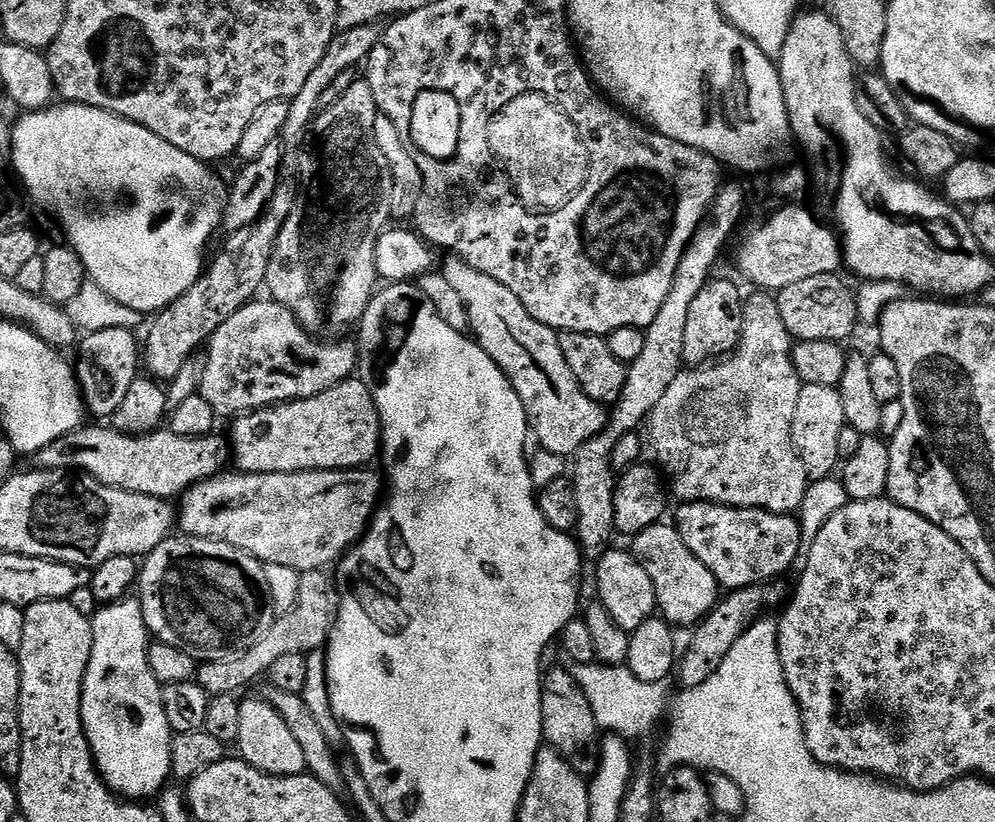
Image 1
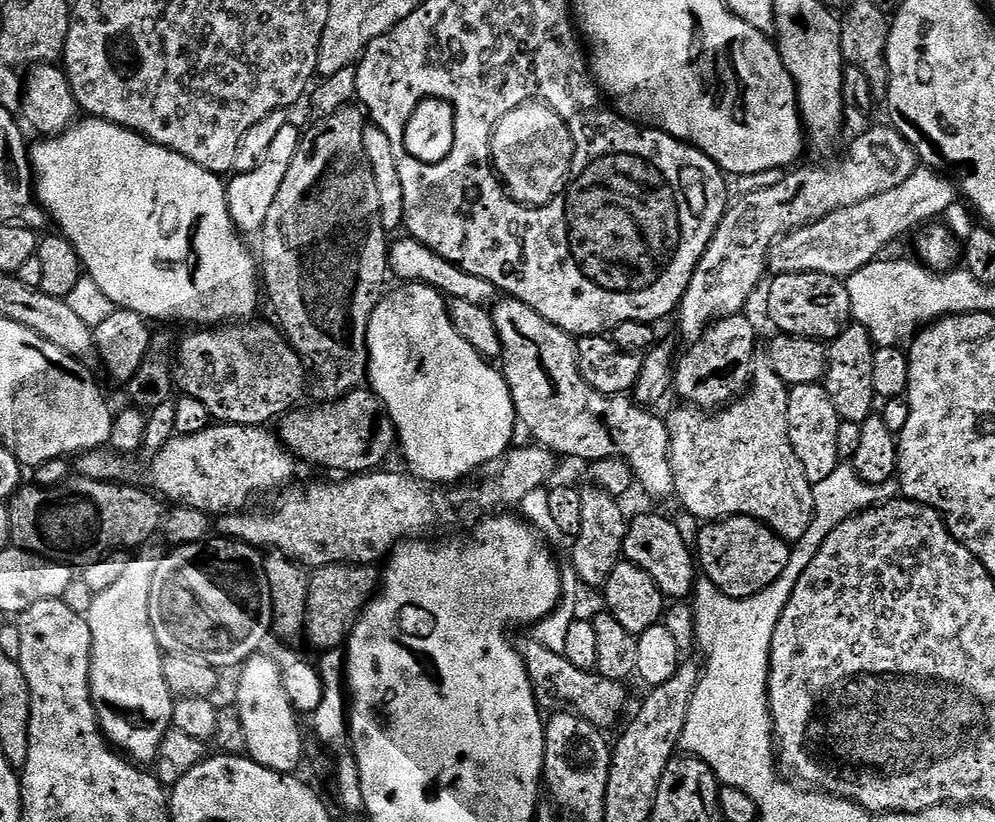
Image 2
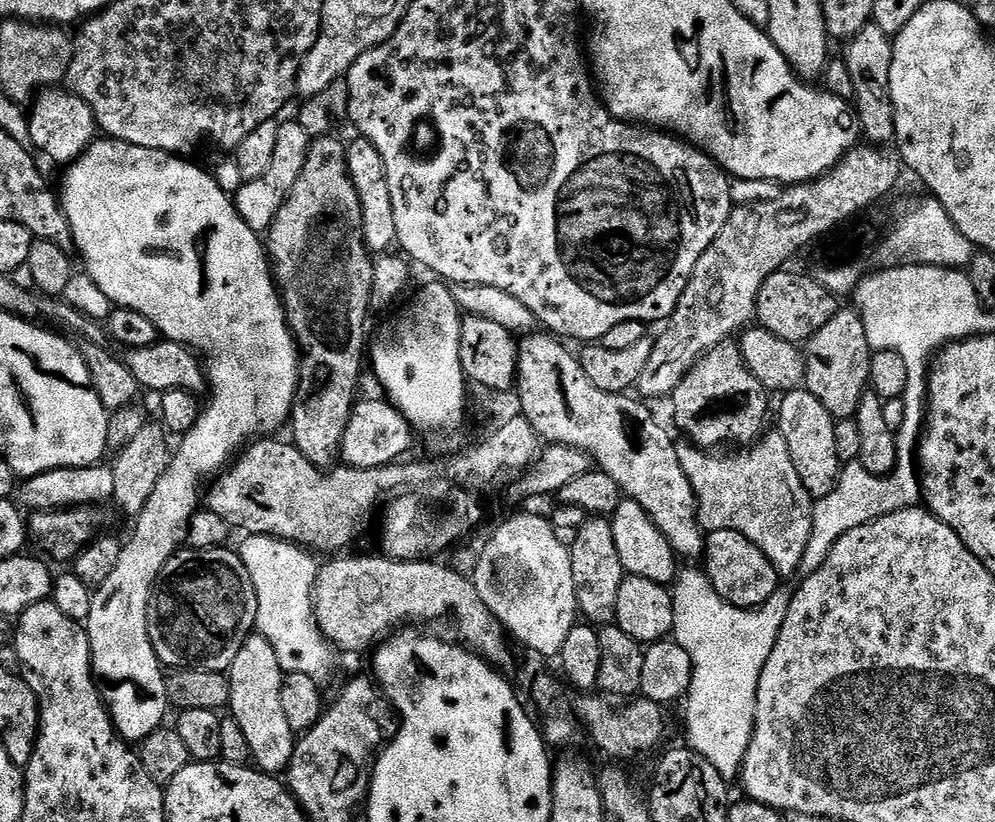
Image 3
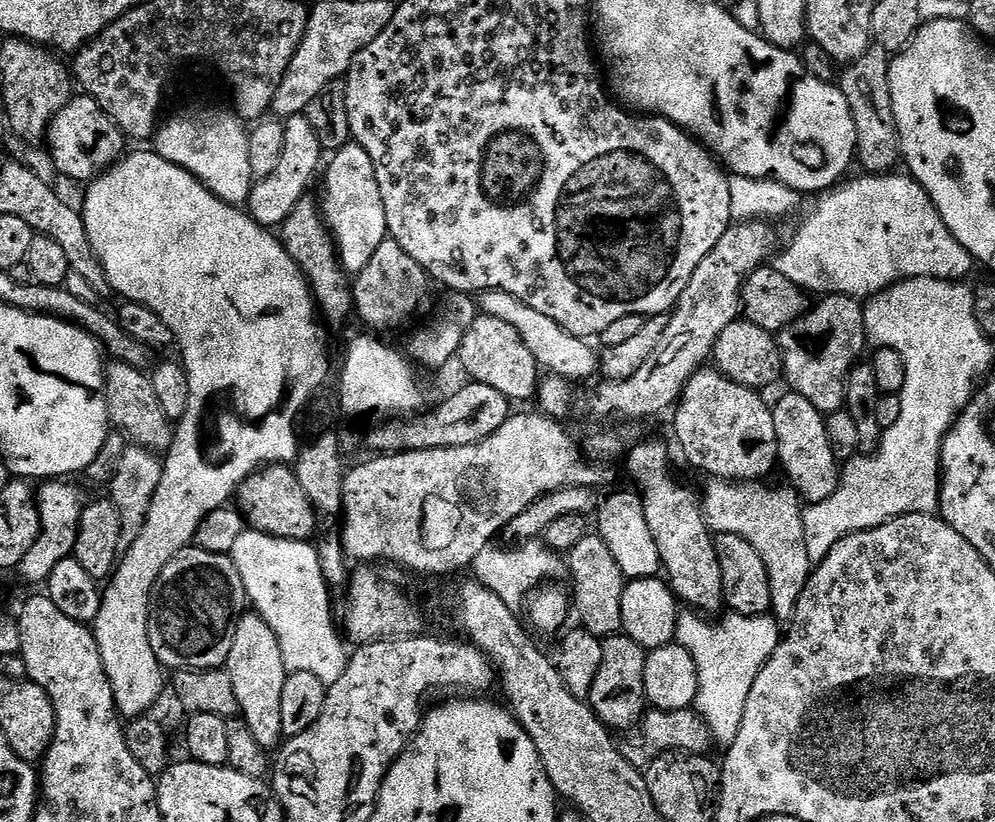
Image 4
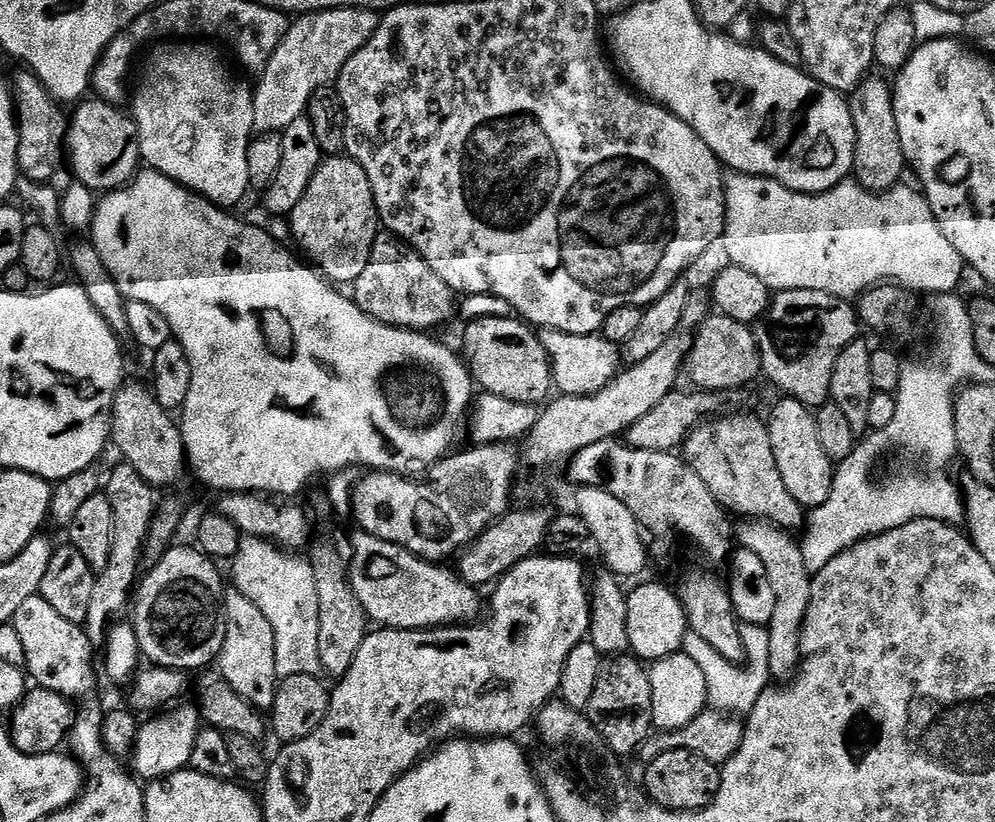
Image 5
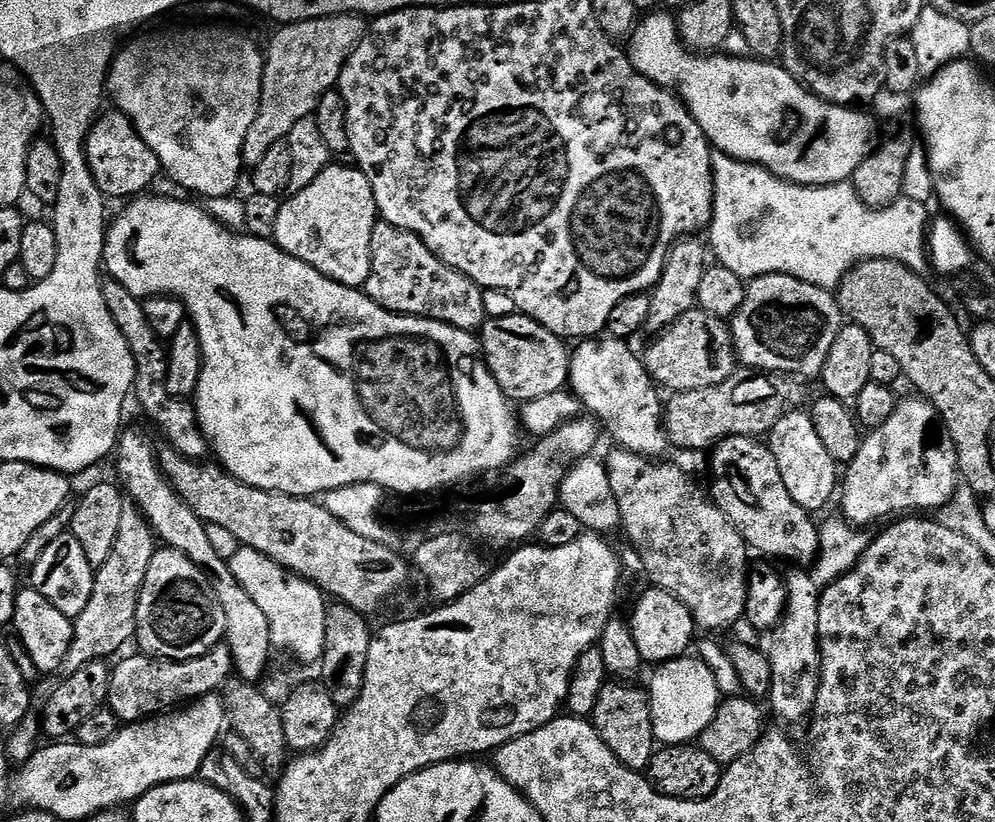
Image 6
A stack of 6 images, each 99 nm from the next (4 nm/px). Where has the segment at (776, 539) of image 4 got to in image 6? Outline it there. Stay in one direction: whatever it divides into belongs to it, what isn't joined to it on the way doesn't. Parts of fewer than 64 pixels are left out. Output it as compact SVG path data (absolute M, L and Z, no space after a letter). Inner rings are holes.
M796 566L784 576L788 601L780 627L771 633L772 645L766 651L770 662L770 694L767 703L772 703L772 712L784 724L800 724L812 715L812 708L820 689L820 635L818 634L818 606L821 589L811 571Z

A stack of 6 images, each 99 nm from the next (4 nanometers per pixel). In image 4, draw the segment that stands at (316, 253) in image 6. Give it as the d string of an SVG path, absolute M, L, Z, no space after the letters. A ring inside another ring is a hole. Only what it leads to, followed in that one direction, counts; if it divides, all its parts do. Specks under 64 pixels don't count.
M350 142L342 146L337 152L331 153L329 160L332 161L326 164L322 172L322 215L336 242L340 265L345 272L355 274L364 269L366 262L370 262L374 250L378 250L378 246L389 239L386 206L382 206L382 190L378 190L378 174L374 174L374 162L370 162L370 154L366 154L360 144Z

